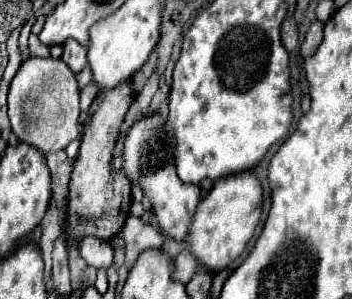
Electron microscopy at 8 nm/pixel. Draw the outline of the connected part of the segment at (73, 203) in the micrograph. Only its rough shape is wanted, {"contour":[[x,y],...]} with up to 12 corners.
{"contour":[[130,81],[96,95],[70,177],[66,227],[118,235],[130,181],[112,169]]}

